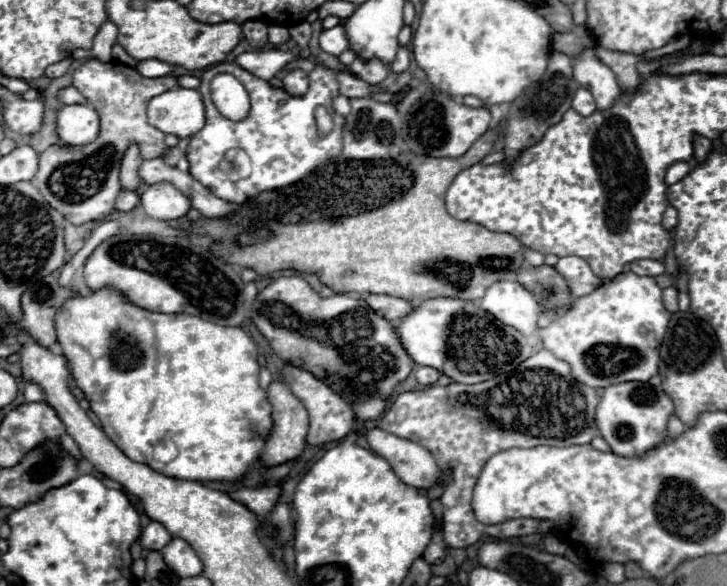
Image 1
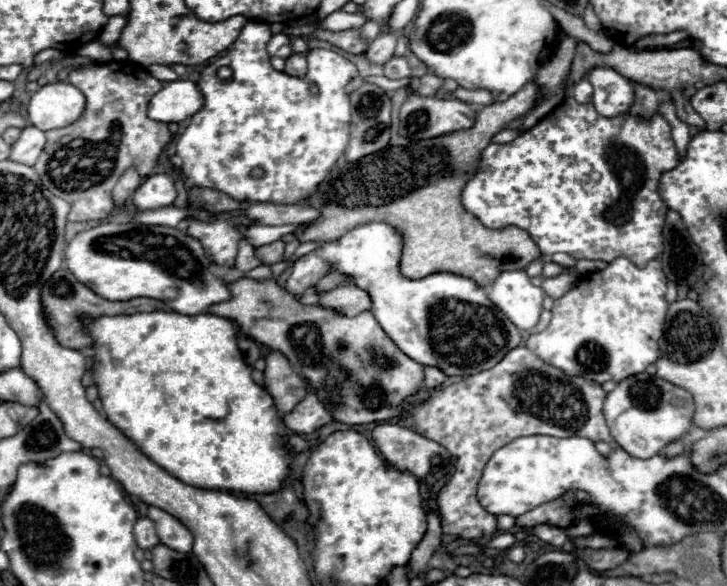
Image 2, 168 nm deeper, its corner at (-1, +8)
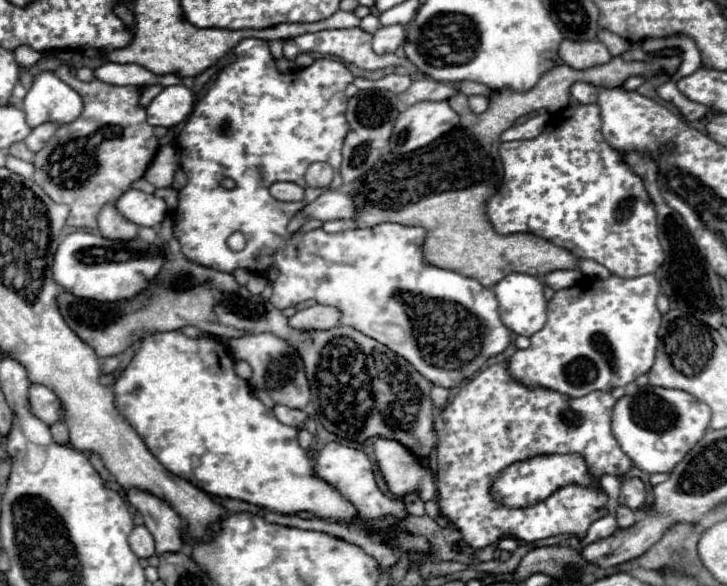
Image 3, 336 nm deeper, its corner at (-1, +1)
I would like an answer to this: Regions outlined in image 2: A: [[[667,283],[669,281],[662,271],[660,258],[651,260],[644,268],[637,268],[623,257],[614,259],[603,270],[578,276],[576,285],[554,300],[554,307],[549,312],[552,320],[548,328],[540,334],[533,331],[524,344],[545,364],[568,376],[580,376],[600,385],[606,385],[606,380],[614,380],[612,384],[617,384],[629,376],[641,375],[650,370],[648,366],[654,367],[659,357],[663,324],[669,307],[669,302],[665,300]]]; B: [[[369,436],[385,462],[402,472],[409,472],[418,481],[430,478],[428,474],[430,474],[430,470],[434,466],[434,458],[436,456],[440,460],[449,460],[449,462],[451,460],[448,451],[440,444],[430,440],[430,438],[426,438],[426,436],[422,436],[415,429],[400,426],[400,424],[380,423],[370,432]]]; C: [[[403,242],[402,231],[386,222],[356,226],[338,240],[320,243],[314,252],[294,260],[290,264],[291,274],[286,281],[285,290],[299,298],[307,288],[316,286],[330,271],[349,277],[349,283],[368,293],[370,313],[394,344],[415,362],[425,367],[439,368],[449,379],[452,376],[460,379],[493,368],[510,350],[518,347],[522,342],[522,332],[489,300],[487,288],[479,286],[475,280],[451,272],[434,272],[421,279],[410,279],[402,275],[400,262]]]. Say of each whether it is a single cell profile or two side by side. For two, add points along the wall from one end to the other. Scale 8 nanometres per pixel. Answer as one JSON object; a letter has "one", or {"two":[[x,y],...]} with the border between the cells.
{"A":"one","B":"one","C":"one"}

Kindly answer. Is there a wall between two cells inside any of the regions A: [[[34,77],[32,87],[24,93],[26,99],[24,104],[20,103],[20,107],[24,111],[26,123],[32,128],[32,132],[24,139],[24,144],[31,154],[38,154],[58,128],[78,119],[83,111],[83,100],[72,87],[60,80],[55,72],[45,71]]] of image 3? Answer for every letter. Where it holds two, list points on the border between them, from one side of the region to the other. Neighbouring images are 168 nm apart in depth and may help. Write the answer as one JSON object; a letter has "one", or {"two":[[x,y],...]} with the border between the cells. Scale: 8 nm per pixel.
{"A":{"two":[[59,127],[52,122],[46,121],[32,128]]}}

